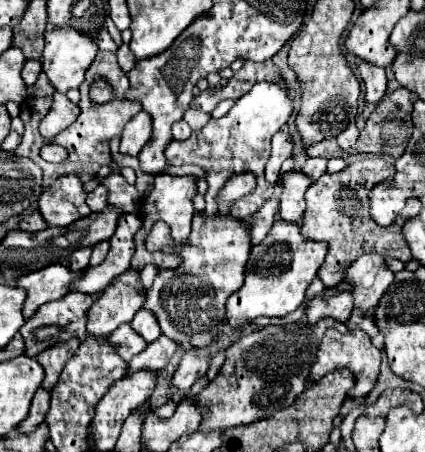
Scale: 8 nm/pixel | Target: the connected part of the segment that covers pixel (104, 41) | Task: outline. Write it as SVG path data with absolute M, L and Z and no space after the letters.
M100 29L100 37L96 37L96 39L98 39L100 49L104 49L104 51L112 51L112 53L116 53L116 51L118 51L118 45L116 45L116 43L114 43L114 39L110 37L108 29Z

